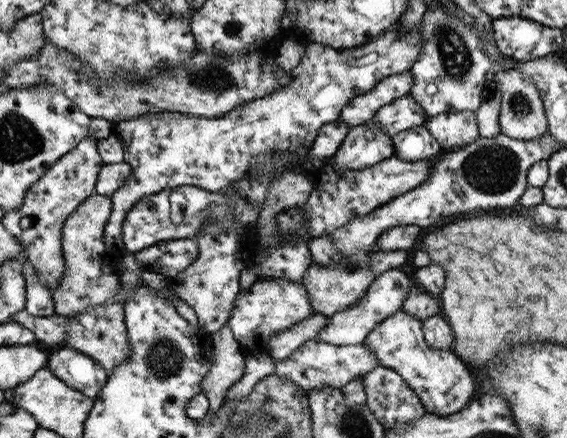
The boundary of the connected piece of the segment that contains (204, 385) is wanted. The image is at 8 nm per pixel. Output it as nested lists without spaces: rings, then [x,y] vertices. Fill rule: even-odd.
[[[225,322],[221,330],[210,334],[214,348],[214,366],[208,376],[201,381],[201,393],[209,399],[207,416],[222,410],[231,387],[244,375],[246,351],[232,335],[229,323]]]

